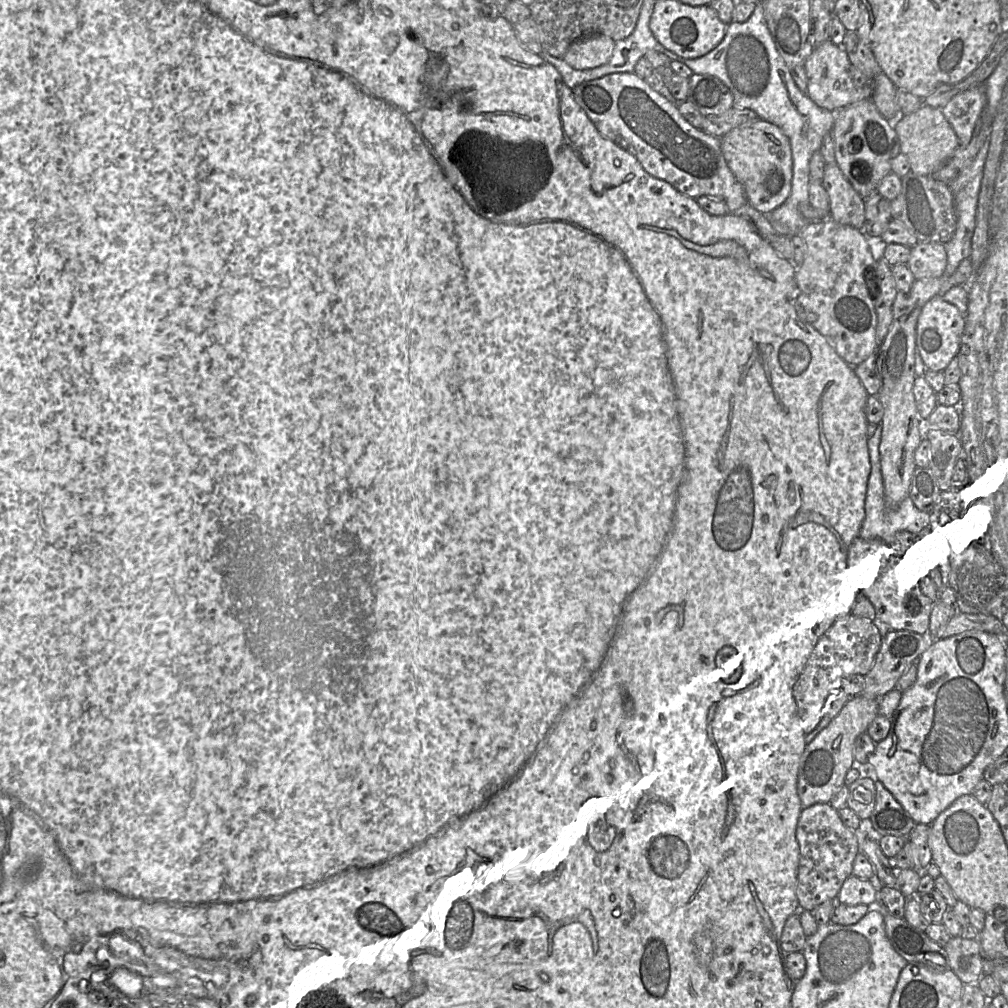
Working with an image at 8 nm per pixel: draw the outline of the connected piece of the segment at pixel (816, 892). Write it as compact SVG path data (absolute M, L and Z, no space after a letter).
M816 803L800 811L796 826L799 865L796 896L799 910L812 911L828 900L836 900L844 881L852 875L854 859L859 852L855 831L841 821L838 810L829 803Z

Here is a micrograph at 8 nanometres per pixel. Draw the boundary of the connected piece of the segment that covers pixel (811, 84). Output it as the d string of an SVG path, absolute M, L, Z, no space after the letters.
M827 40L815 46L804 62L807 76L807 95L819 107L829 111L839 111L858 101L871 99L875 76L868 76L856 68L849 60L842 46Z

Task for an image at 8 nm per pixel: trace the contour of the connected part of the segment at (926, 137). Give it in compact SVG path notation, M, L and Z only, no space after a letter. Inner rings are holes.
M927 104L911 114L901 115L894 122L894 129L900 142L900 152L907 156L911 171L918 175L936 172L960 146L959 139L941 108Z

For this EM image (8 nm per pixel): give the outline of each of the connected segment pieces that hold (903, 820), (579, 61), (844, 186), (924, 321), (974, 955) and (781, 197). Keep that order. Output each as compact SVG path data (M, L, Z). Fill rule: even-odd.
M877 778L873 780L876 803L869 818L873 830L880 836L907 838L915 821Z
M588 35L573 42L562 59L572 68L577 70L593 69L610 61L614 46L615 41L606 35Z
M825 164L822 184L829 196L829 217L837 223L863 230L865 199L853 188L837 164Z
M935 296L924 305L916 326L916 348L927 370L944 372L959 354L965 328L966 315L942 296Z
M951 937L943 947L948 956L950 970L963 984L977 983L983 975L978 939Z
M757 119L733 128L721 140L724 159L739 183L742 184L748 203L763 214L769 214L781 206L791 193L792 152L789 138L775 124Z

